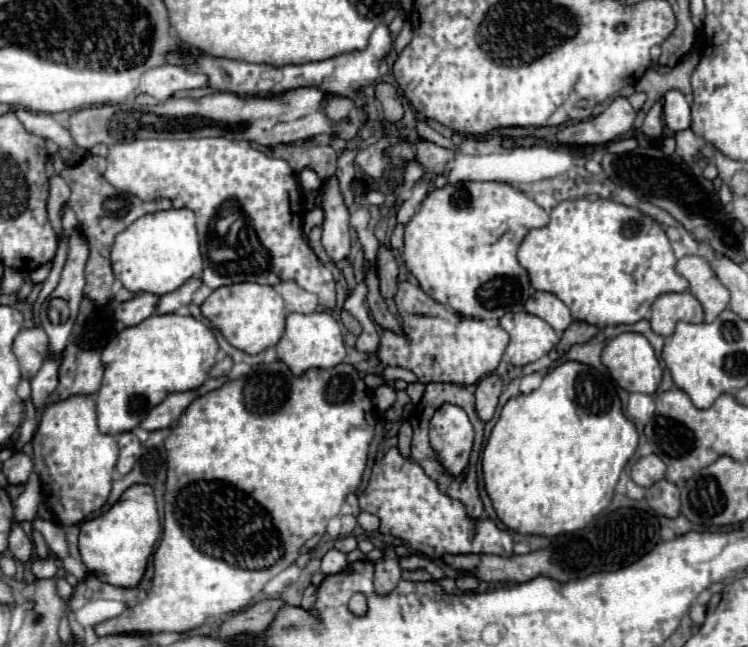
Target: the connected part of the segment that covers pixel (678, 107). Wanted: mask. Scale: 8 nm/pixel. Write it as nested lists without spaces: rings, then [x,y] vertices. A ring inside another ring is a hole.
[[[670,90],[664,96],[664,122],[672,132],[690,128],[690,104],[680,90]]]

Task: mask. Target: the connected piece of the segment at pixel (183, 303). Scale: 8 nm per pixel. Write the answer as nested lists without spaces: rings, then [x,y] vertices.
[[[192,278],[184,282],[176,292],[164,294],[162,300],[158,302],[158,312],[160,314],[172,314],[172,312],[182,312],[186,306],[192,302],[192,294],[202,286],[200,278]]]

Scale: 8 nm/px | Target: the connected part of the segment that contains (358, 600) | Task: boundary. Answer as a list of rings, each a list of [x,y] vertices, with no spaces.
[[[352,597],[348,604],[349,610],[354,616],[364,616],[367,611],[367,602],[365,597]]]

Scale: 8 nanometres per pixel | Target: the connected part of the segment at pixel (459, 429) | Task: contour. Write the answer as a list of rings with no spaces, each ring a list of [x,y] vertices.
[[[442,404],[430,420],[429,439],[444,468],[454,476],[462,474],[474,442],[474,428],[464,408]]]

